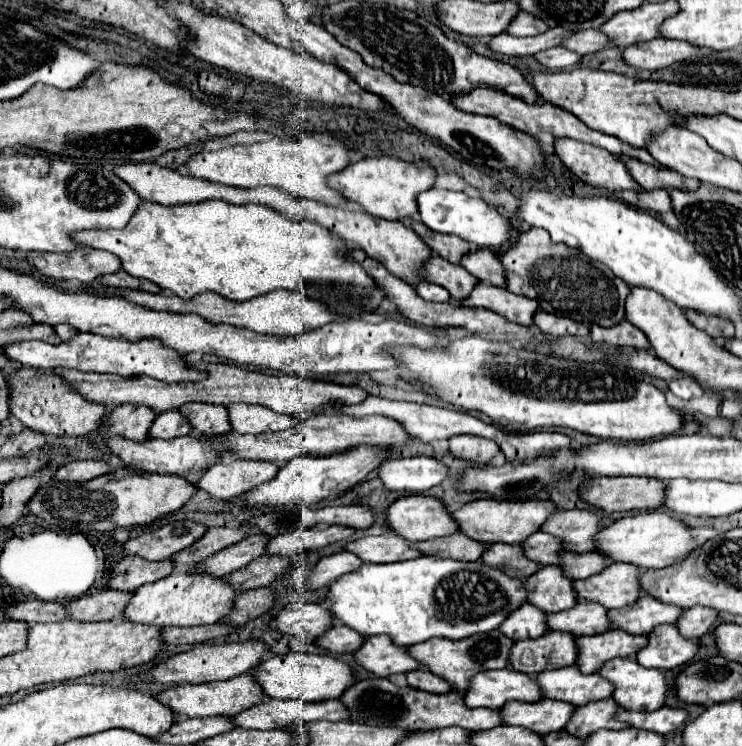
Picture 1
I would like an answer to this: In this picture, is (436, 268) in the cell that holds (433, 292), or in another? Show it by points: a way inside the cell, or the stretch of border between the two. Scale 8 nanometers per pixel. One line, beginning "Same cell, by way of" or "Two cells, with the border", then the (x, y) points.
Two cells, with the border (423, 281), (430, 281), (434, 284), (439, 284), (440, 286), (443, 286), (451, 294), (452, 300)

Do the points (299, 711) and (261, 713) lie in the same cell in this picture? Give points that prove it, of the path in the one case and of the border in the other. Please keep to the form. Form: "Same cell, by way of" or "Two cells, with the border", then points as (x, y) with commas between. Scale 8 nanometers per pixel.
Same cell, by way of (288, 718), (270, 708)

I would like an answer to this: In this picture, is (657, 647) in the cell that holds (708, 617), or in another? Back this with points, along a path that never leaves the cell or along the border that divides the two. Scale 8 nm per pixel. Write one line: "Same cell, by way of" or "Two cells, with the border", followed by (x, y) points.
Two cells, with the border (675, 623), (682, 636), (685, 636), (687, 639), (690, 640), (699, 641)

